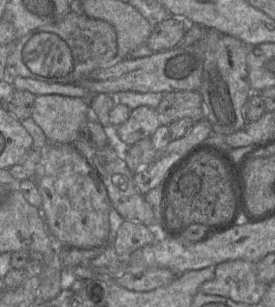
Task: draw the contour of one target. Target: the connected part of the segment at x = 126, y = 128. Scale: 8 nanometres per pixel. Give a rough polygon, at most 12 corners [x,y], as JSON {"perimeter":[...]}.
{"perimeter":[[140,106],[106,135],[126,146],[150,138],[161,126],[156,109]]}

